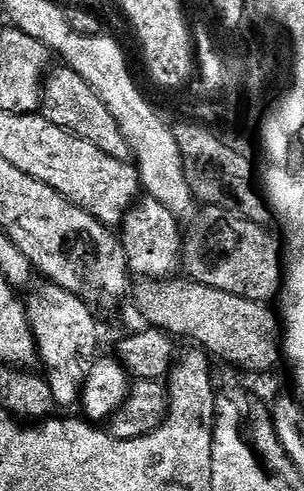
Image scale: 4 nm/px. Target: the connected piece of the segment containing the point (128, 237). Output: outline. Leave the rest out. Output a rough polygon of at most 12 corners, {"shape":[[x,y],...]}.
{"shape":[[160,200],[135,201],[120,225],[131,271],[166,280],[184,230]]}

